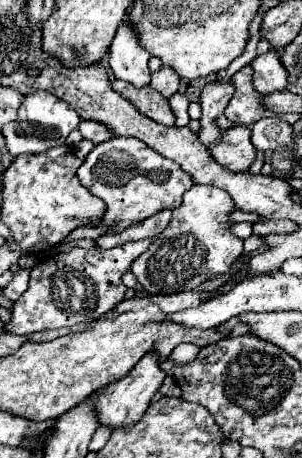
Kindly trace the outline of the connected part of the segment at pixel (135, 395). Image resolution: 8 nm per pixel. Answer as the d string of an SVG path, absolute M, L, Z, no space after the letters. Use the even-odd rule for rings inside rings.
M147 353L133 369L127 377L107 385L101 389L101 395L99 399L95 401L95 407L99 409L99 421L101 425L109 425L113 429L117 429L119 425L131 425L135 423L149 407L151 403L151 397L159 391L163 379L165 379L165 371L161 369L161 361L159 361L159 355L157 353Z

